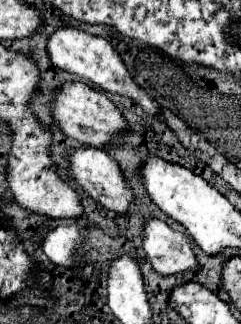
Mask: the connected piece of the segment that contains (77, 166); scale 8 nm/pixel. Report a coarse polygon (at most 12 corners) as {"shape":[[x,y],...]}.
{"shape":[[70,149],[70,177],[106,209],[130,213],[136,195],[100,149]]}

